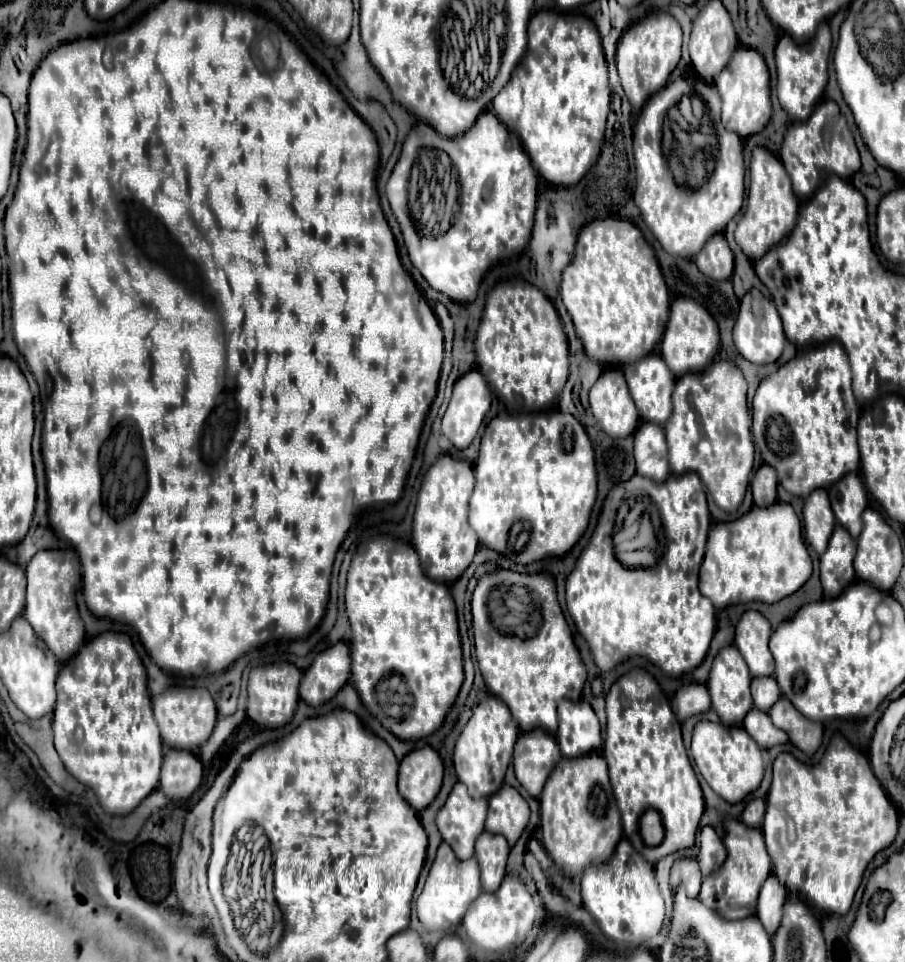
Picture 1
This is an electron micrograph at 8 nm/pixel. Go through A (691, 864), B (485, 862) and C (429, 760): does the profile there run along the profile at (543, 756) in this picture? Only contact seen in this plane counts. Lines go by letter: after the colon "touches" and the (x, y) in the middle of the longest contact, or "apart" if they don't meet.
A: apart
B: apart
C: apart

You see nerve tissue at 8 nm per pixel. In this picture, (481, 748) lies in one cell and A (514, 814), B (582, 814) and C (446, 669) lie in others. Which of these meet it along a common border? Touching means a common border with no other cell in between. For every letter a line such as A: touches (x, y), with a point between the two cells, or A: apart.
A: touches (496, 791)
B: apart
C: apart

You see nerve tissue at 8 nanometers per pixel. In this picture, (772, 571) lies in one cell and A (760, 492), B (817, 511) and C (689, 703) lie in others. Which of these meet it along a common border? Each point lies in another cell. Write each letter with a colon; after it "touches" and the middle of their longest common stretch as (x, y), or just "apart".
A: touches (765, 506)
B: touches (802, 533)
C: apart

